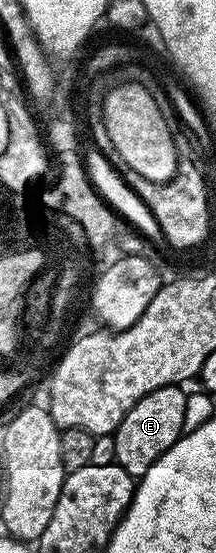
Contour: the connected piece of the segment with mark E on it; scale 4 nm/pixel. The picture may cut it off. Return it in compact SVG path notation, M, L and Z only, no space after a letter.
M168 385L143 395L143 399L139 399L139 403L135 403L131 411L127 411L127 415L111 435L112 460L122 465L133 478L140 479L147 467L151 467L151 463L159 459L159 455L163 455L163 451L170 449L181 438L182 433L186 432L183 390L181 385Z

